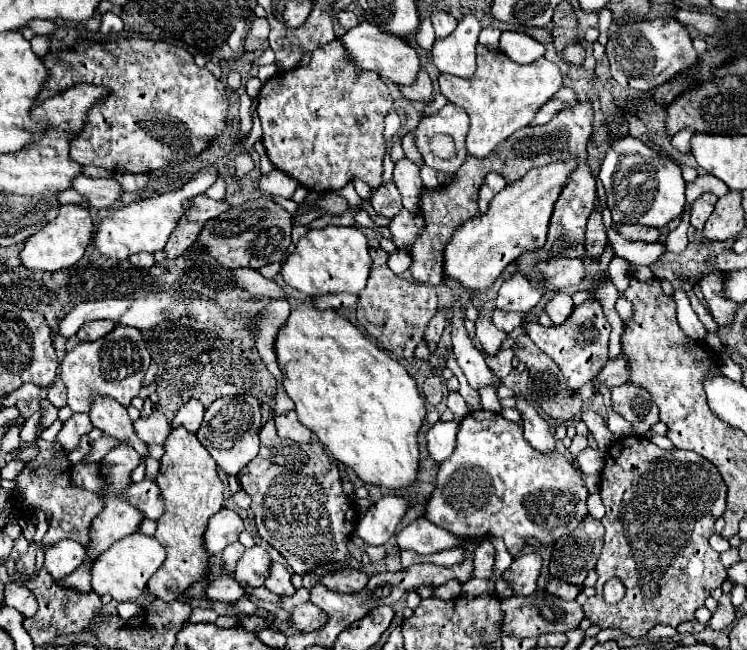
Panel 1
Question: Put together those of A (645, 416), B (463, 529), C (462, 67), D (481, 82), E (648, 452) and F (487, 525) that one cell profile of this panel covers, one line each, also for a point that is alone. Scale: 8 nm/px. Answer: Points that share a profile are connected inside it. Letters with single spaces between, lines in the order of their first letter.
A
B F
C
D
E

